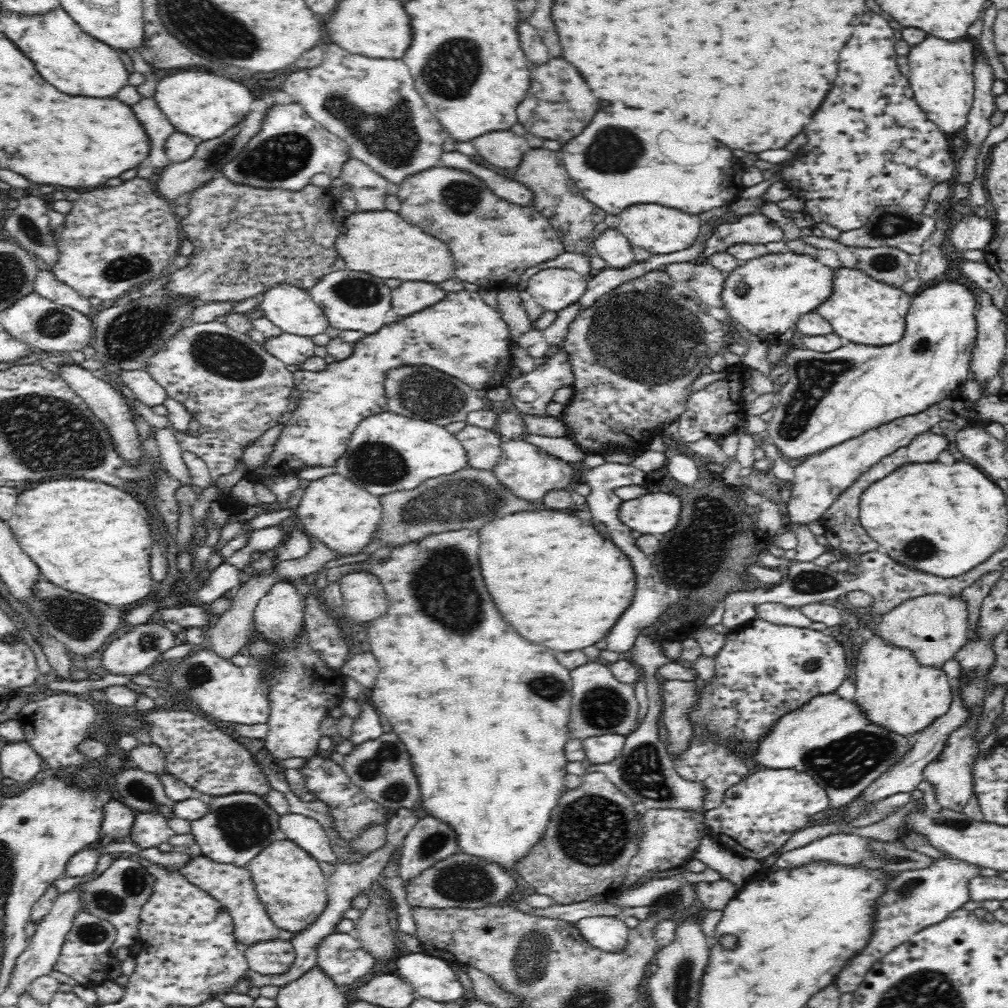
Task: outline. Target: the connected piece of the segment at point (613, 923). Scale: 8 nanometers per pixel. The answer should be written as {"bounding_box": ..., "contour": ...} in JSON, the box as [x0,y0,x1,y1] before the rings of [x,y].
{"bounding_box":[577,916,629,954],"contour":[[[597,916],[577,922],[577,929],[592,948],[607,954],[622,954],[628,948],[629,928],[616,917]]]}

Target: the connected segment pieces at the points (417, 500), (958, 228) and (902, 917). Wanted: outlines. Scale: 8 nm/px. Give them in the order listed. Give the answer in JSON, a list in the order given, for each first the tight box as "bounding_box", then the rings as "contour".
[{"bounding_box":[376,467,532,546],"contour":[[[470,467],[452,476],[440,476],[427,480],[414,490],[393,492],[379,499],[384,514],[381,529],[377,532],[376,538],[380,538],[382,544],[389,543],[393,546],[410,542],[410,540],[420,540],[422,536],[432,532],[458,530],[458,528],[482,528],[486,522],[502,514],[510,514],[516,510],[532,510],[532,508],[526,508],[526,503],[512,496],[508,490],[504,490],[491,472],[474,471]]]},{"bounding_box":[946,215,995,254],"contour":[[[976,215],[963,218],[952,230],[946,232],[953,249],[962,254],[964,250],[983,250],[995,235],[994,226]]]},{"bounding_box":[836,851,983,993],"contour":[[[945,851],[940,858],[931,858],[930,864],[924,867],[902,872],[894,880],[894,884],[890,884],[888,896],[882,898],[878,926],[874,931],[874,940],[870,942],[870,948],[866,948],[866,952],[859,954],[860,958],[853,960],[837,976],[836,985],[843,993],[855,991],[863,982],[869,968],[888,952],[913,940],[912,938],[926,927],[946,920],[950,913],[962,909],[966,902],[972,900],[969,893],[970,882],[976,878],[983,878],[982,866],[954,858]]]}]

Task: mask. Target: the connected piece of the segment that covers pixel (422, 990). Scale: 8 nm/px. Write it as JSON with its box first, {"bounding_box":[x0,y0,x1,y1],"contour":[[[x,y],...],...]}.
{"bounding_box":[396,953,468,1003],"contour":[[[410,953],[398,958],[396,969],[398,976],[414,988],[416,999],[453,1003],[468,997],[453,965],[438,957]]]}

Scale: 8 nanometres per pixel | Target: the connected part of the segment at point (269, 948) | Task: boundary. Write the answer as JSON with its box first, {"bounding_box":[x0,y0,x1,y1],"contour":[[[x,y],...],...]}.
{"bounding_box":[245,939,297,975],"contour":[[[282,939],[254,944],[245,951],[250,968],[263,975],[284,973],[297,956],[297,949]]]}

